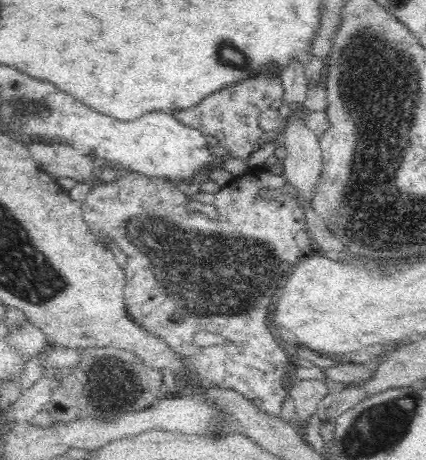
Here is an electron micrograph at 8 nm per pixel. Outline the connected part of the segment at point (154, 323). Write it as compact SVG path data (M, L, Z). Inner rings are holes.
M261 166L234 177L214 194L202 190L186 194L178 189L178 185L168 183L164 178L125 170L119 173L114 182L102 182L94 186L82 203L82 217L88 226L107 244L114 242L126 254L124 303L127 315L146 332L161 338L186 362L190 362L199 381L197 386L203 390L214 386L231 388L249 400L260 399L261 409L272 416L279 416L282 402L288 396L285 384L290 365L286 353L276 343L276 335L266 323L266 314L278 280L286 270L292 270L292 266L300 262L300 246L296 243L296 235L305 228L306 217L290 193L283 192L275 199L261 199L258 192L262 188L282 189L286 182L285 175L273 175ZM189 198L215 206L219 212L218 222L208 222L200 211L188 211L186 204ZM176 313L182 320L172 323L170 315ZM200 330L222 334L230 340L230 344L198 348L192 344L192 336Z

